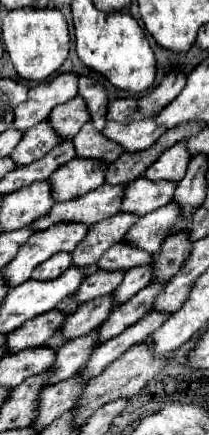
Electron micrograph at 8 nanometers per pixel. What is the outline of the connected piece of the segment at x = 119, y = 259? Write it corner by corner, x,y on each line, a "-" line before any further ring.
121,242
109,248
97,260
97,268
107,270
107,272
131,270
131,268
145,266
145,264
149,264
149,254
145,254
143,250
133,250
133,246
121,246

